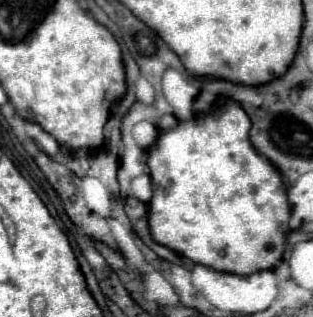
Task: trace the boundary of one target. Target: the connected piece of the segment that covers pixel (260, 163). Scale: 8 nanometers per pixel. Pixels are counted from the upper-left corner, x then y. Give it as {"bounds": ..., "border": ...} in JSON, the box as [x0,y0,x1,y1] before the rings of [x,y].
{"bounds":[147,101,291,275],"border":[[[231,101],[229,107],[225,107],[225,109],[217,111],[217,113],[209,113],[207,117],[195,119],[193,123],[179,123],[173,131],[161,131],[159,141],[157,141],[157,149],[151,149],[149,157],[147,157],[149,173],[151,173],[151,179],[153,179],[153,199],[149,203],[149,227],[151,227],[153,239],[157,243],[185,255],[193,263],[213,267],[215,271],[233,271],[235,275],[253,275],[253,271],[273,269],[283,259],[287,231],[289,231],[287,223],[289,223],[289,217],[291,217],[291,207],[287,203],[287,193],[285,193],[281,173],[265,157],[261,157],[253,149],[253,145],[249,141],[249,127],[251,127],[251,121],[249,121],[247,113],[239,107],[239,103]]]}

